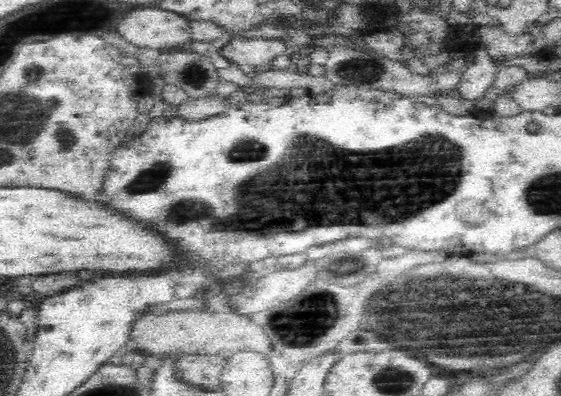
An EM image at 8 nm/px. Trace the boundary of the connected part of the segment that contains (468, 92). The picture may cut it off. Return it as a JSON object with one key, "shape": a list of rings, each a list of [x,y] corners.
{"shape":[[[476,45],[472,53],[476,56],[476,62],[463,73],[456,92],[461,98],[476,101],[492,85],[499,66],[480,46]]]}

